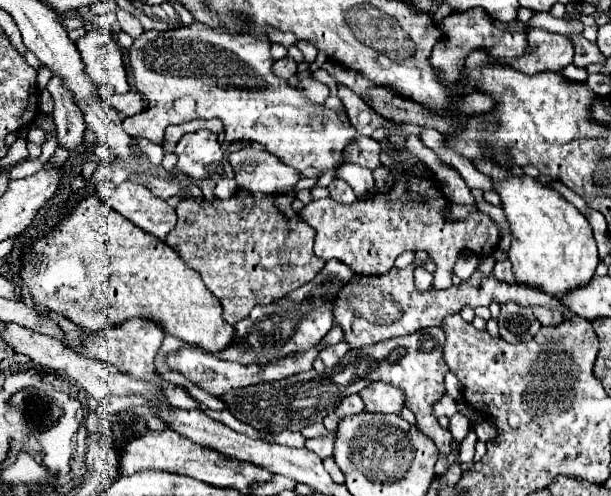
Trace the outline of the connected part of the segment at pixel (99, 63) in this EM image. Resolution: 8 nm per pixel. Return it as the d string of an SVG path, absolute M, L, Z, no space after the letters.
M98 28L86 32L86 36L82 36L76 42L76 48L86 66L84 68L86 74L94 80L96 86L108 84L118 94L130 90L124 60L122 60L122 48L110 30Z

